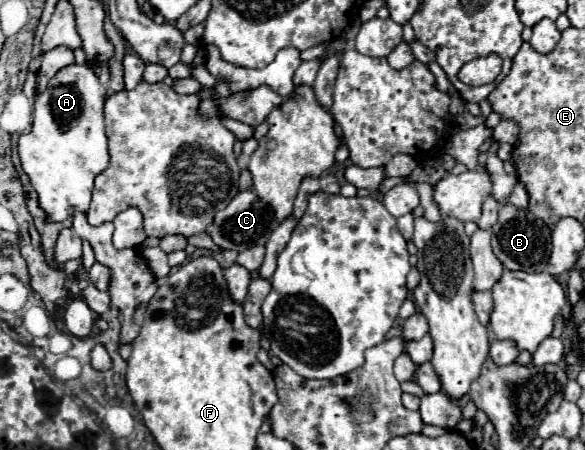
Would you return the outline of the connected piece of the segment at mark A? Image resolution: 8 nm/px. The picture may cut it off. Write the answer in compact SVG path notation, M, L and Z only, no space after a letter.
M86 64L62 68L48 82L48 88L38 94L32 130L18 140L22 168L30 176L40 206L52 222L64 222L78 210L88 212L94 180L110 164L102 114L106 90L108 86Z

